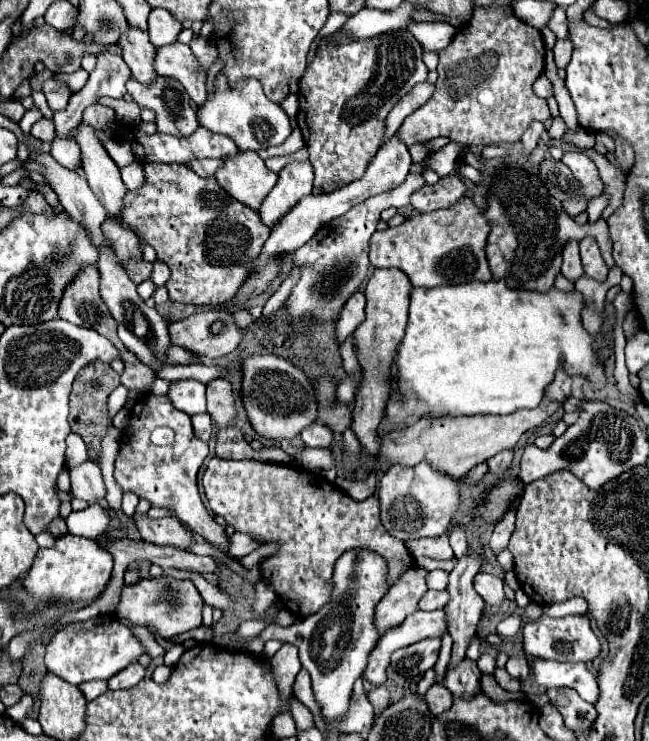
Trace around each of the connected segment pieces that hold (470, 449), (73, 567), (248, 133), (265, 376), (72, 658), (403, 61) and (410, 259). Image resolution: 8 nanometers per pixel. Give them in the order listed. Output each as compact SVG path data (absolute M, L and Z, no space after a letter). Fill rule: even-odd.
M557 371L555 381L545 391L545 401L539 403L535 409L521 409L503 417L495 415L477 415L477 417L423 417L417 423L389 431L379 441L379 453L377 459L385 461L389 465L405 465L413 467L421 461L427 461L433 469L447 473L453 479L465 477L475 465L491 459L503 449L515 447L515 443L521 439L521 435L529 429L539 427L547 417L551 417L559 405L571 397L571 377L563 371Z
M61 535L55 539L55 545L49 549L39 549L37 559L29 573L23 579L23 587L29 595L43 603L69 605L69 603L91 603L105 589L113 569L113 557L109 551L99 547L95 541L77 537L77 535Z
M217 73L213 83L215 83L213 95L207 97L205 105L197 113L201 127L231 137L239 149L253 151L267 149L271 145L281 145L289 137L291 125L287 113L281 109L281 105L265 97L263 87L257 79L241 79L235 83L235 87L231 87L229 83L225 83L225 75Z
M255 355L243 361L241 397L253 429L275 441L291 441L317 421L317 399L307 375L277 355Z
M101 615L87 621L77 621L65 625L55 633L51 643L47 645L45 665L51 673L65 679L71 685L79 685L81 681L93 679L109 679L127 665L135 663L145 653L145 647L139 639L115 617Z
M393 31L373 39L345 41L341 45L323 43L321 47L317 47L315 59L307 65L305 75L299 79L299 113L297 113L297 125L303 133L305 145L309 149L309 161L315 171L313 181L315 187L335 191L363 177L365 169L369 167L369 161L381 147L387 113L399 99L403 99L413 89L413 85L427 79L427 67L421 55L423 49L409 31Z
M467 195L461 197L457 205L411 215L399 227L387 227L385 231L373 233L369 261L373 267L401 269L411 279L413 287L491 281L491 271L485 257L489 231L491 227L483 217L483 211Z

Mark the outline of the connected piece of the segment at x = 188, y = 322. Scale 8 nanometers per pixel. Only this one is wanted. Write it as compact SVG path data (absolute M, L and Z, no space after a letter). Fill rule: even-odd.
M211 309L211 311L203 311L203 313L195 313L183 321L175 321L169 325L169 337L173 345L185 347L201 357L209 357L209 359L217 359L223 357L231 351L235 351L239 347L239 343L245 337L245 331L239 329L233 321L233 315L225 309Z

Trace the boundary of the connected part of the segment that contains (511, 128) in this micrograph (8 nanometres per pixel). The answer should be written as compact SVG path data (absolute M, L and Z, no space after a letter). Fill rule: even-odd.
M475 7L473 19L467 25L459 27L455 39L451 39L451 43L439 53L439 79L435 83L433 97L403 121L403 125L397 131L397 137L407 147L411 147L413 143L429 141L431 137L449 137L451 141L465 145L493 145L519 141L533 121L545 121L551 117L547 101L533 93L533 83L543 73L543 57L543 37L535 27L523 23L511 11L503 13L497 9Z

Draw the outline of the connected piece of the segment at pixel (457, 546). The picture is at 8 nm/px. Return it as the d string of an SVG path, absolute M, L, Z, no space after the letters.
M455 527L455 531L449 535L449 541L451 541L451 547L453 547L457 559L459 557L465 557L469 553L469 545L465 541L465 533L459 527Z

